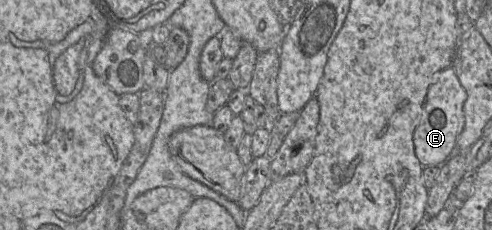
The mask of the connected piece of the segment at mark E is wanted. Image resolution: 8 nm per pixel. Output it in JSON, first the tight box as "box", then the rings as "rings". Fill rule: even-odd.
{"box":[413,67,467,167],"rings":[[[452,67],[441,71],[430,84],[413,134],[415,154],[423,167],[441,166],[456,151],[457,139],[465,125],[463,105],[466,99],[467,93]]]}

